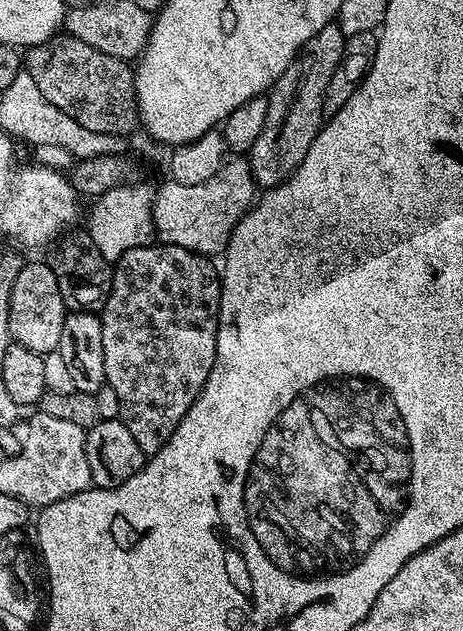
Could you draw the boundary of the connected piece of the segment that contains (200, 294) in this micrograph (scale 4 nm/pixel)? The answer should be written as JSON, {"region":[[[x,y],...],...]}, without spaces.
{"region":[[[151,243],[136,247],[124,254],[120,260],[113,262],[114,278],[110,284],[110,293],[100,310],[102,330],[104,331],[104,371],[106,372],[106,384],[112,387],[112,391],[116,391],[116,399],[120,399],[118,417],[124,423],[124,427],[128,427],[128,431],[132,431],[132,436],[136,438],[136,443],[140,443],[140,451],[144,454],[149,455],[160,451],[160,447],[164,447],[164,443],[168,443],[168,439],[172,439],[172,431],[176,431],[180,419],[184,419],[184,415],[188,415],[188,407],[192,407],[192,403],[200,395],[200,391],[212,371],[212,363],[216,359],[218,304],[222,294],[222,283],[219,270],[216,268],[216,265],[214,269],[214,265],[210,261],[213,260],[209,256],[193,253],[184,247]]]}

